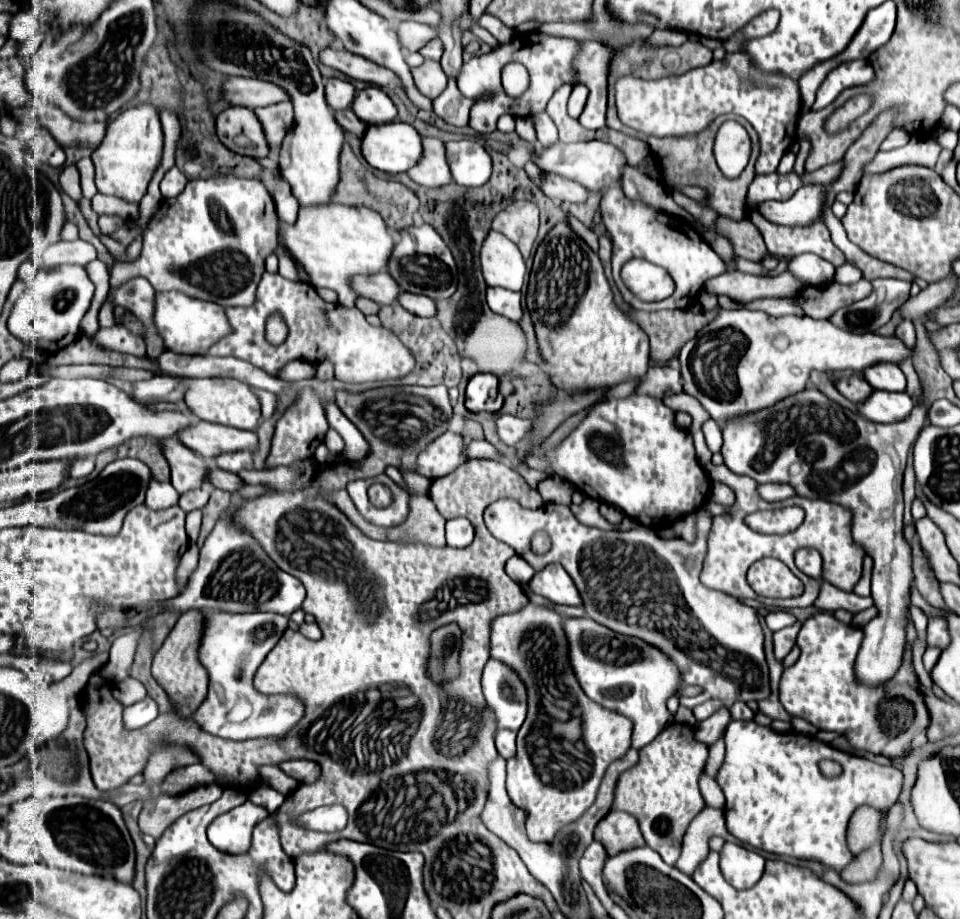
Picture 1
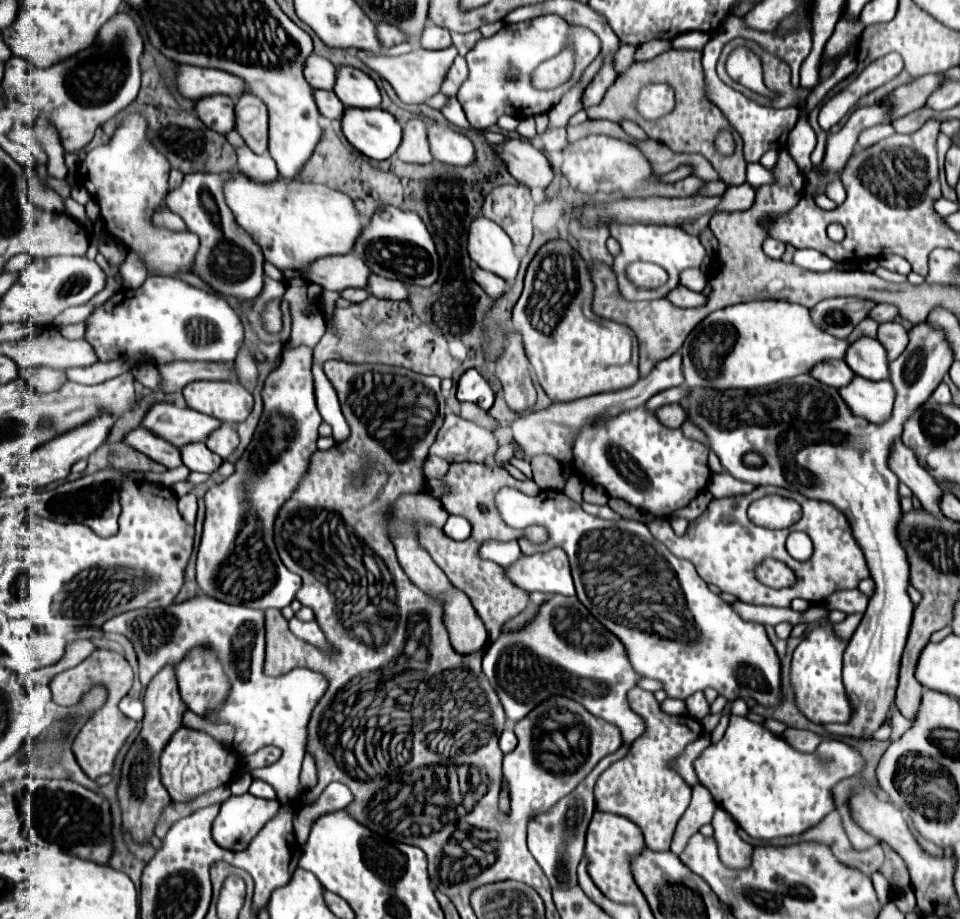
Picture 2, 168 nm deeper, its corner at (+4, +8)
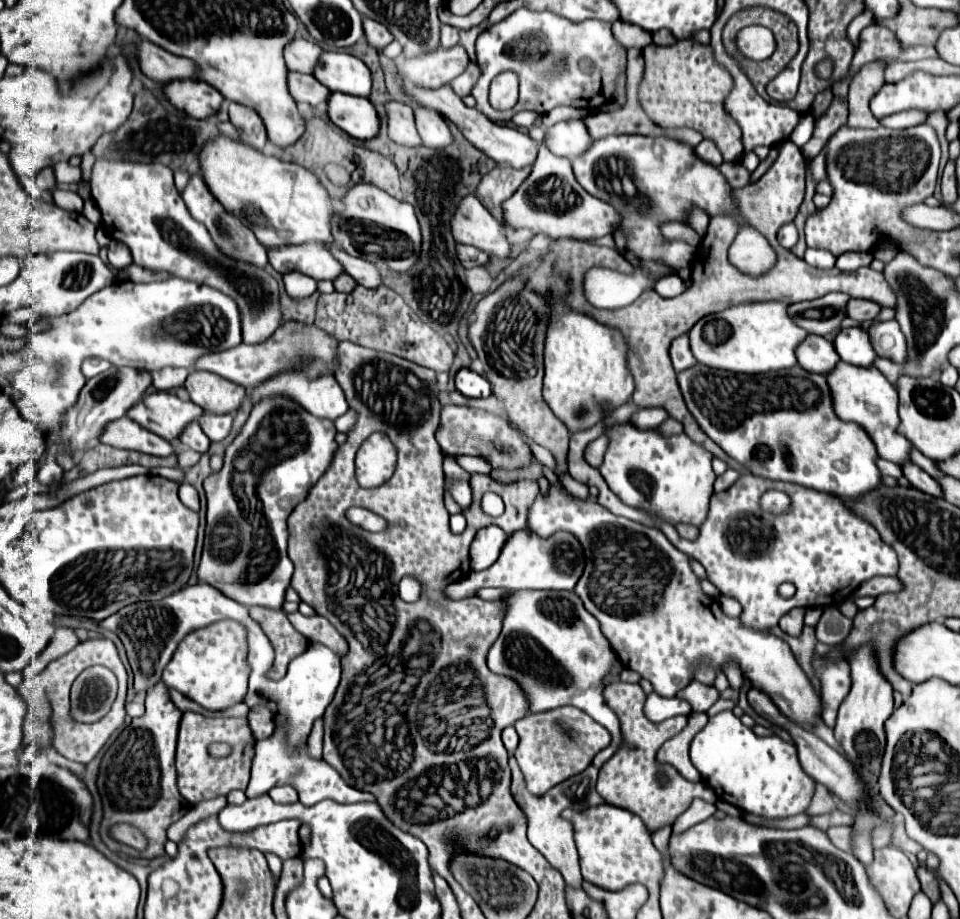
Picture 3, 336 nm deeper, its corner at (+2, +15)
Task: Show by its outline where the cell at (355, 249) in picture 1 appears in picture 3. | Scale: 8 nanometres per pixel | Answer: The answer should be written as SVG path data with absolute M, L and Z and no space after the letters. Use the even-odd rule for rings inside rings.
M221 135L201 153L201 175L217 201L239 217L265 249L309 241L323 245L333 243L333 203L325 185L309 169L297 163L285 163L277 157L267 157L241 141Z

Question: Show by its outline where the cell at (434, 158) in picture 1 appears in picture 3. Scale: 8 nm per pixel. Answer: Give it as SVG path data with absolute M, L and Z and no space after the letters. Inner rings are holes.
M391 101L387 103L387 131L391 141L405 145L405 147L419 147L421 137L415 129L415 113L409 105Z

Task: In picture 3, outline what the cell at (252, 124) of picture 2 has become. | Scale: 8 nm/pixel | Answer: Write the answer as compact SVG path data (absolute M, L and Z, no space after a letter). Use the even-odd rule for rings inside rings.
M231 101L229 103L229 119L237 127L237 131L241 133L243 143L247 143L255 149L265 147L265 143L267 143L265 125L263 125L263 119L259 117L259 113L255 109Z

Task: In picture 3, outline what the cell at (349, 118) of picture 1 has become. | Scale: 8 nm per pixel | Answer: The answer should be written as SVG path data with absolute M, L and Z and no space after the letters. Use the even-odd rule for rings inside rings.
M289 73L289 91L293 93L293 97L297 97L297 101L301 103L309 103L311 107L317 105L325 105L331 91L321 85L313 75L303 75L303 73Z

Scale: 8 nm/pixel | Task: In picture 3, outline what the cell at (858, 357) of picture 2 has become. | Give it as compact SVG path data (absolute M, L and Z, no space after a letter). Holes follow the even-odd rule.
M849 327L849 329L841 329L833 341L841 361L851 363L851 365L859 365L859 367L873 367L877 353L871 345L869 333L861 327Z

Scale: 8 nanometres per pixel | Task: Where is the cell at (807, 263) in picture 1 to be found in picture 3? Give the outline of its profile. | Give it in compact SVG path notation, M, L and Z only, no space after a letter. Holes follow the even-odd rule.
M807 249L803 259L809 265L819 267L819 269L831 269L831 267L835 267L835 255L829 253L827 249Z

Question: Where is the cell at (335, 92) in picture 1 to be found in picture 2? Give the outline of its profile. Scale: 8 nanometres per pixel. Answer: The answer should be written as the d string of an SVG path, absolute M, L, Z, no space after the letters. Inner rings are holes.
M311 54L307 58L305 64L305 72L303 76L307 76L307 82L311 84L311 88L323 88L323 90L333 90L335 84L335 66L317 54Z

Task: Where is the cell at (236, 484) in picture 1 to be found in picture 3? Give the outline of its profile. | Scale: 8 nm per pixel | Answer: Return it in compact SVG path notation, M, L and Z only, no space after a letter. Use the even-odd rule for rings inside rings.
M193 421L193 425L189 425L189 429L185 429L185 433L181 433L181 443L183 445L187 445L189 449L193 449L193 451L197 451L197 453L209 453L209 447L211 447L211 441L209 441L209 437L201 431L201 427L199 427L199 423L197 421Z

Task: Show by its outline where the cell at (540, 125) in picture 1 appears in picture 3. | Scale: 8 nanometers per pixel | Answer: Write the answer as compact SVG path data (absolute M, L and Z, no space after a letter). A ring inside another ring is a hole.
M563 121L547 129L547 145L559 157L573 159L581 155L591 141L593 139L589 137L583 121Z

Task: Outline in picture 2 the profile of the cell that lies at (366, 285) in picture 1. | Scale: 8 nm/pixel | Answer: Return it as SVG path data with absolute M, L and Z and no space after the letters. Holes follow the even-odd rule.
M353 254L315 260L315 264L311 264L311 272L307 272L307 282L315 282L323 290L335 292L341 292L345 288L365 288L367 278L369 268Z

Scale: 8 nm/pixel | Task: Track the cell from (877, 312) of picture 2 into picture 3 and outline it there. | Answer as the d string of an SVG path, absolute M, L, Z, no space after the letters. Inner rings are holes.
M867 299L849 301L849 317L857 321L873 321L881 311L881 305Z

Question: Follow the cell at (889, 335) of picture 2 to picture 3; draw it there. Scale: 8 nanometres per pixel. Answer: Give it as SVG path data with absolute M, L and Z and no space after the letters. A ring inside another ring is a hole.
M879 321L869 327L869 337L879 357L901 363L905 359L905 337L897 321Z

